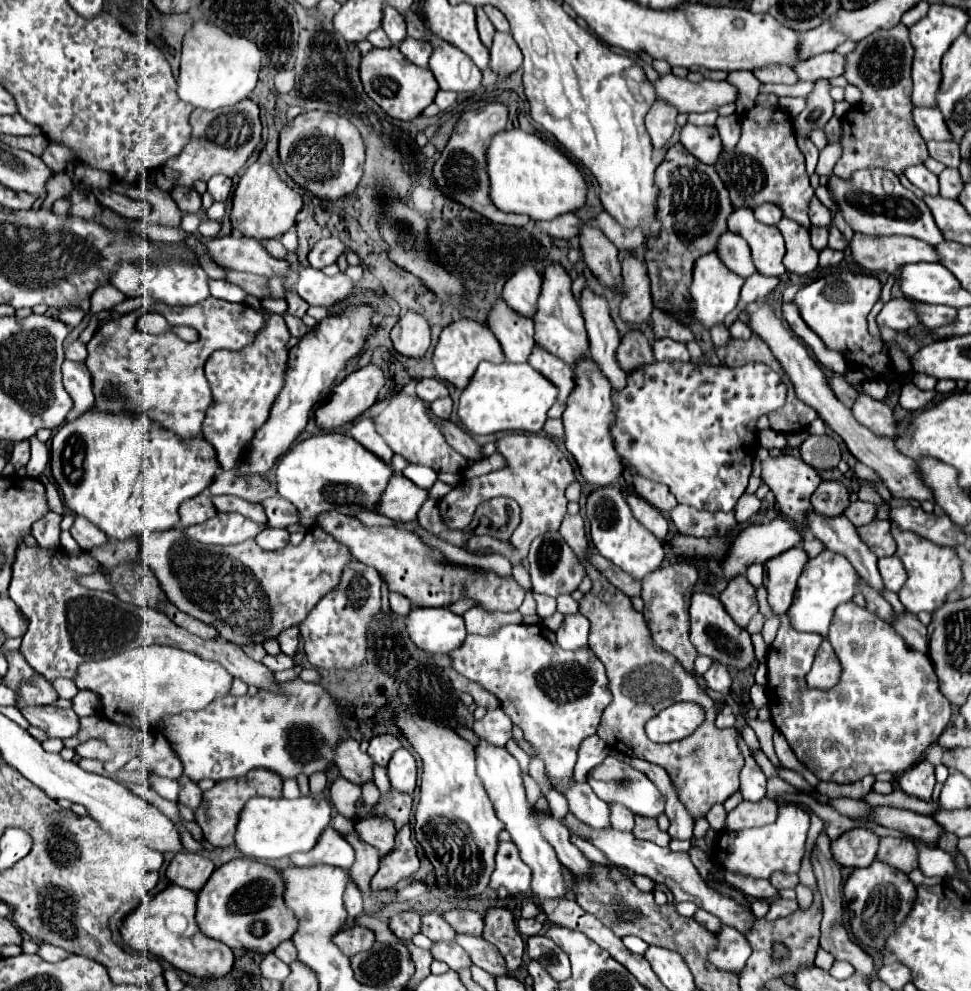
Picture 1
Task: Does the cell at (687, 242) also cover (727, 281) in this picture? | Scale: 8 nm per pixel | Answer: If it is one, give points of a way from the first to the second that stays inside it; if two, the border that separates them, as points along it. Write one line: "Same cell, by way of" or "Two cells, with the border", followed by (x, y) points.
Two cells, with the border (699, 328), (700, 322), (696, 321), (691, 304), (690, 287), (692, 284), (693, 268), (695, 260), (698, 260), (699, 256), (716, 251)

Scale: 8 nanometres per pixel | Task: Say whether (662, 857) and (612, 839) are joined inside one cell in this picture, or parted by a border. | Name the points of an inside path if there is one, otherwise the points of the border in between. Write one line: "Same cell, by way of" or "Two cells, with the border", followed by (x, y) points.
Same cell, by way of (637, 849)

